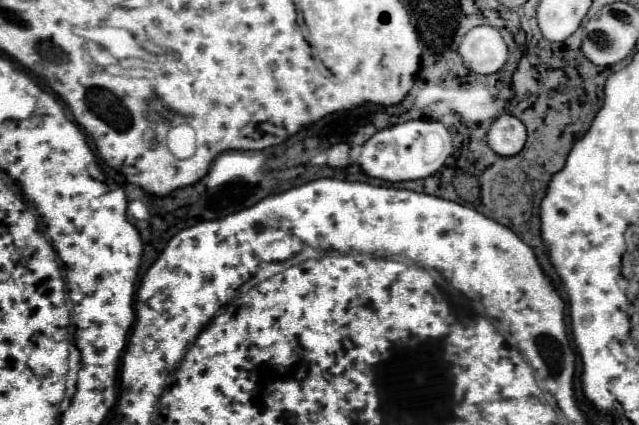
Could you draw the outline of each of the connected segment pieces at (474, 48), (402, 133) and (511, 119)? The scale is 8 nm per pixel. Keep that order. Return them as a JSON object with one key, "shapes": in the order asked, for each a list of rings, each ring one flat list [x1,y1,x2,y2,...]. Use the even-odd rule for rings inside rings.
{"shapes":[[[493,26,471,28,463,36,457,52,463,64,477,74,495,74,507,62,507,44]],[[409,120,409,122,375,132,361,146,357,162,361,170,371,178,377,178,383,182,405,182,405,180,419,180,419,178,433,176,445,164,451,152,453,152,451,134,441,122]],[[511,114,497,116,489,130,487,130,487,142,491,150,499,156,515,156,521,152,527,138,527,130,523,122]]]}

